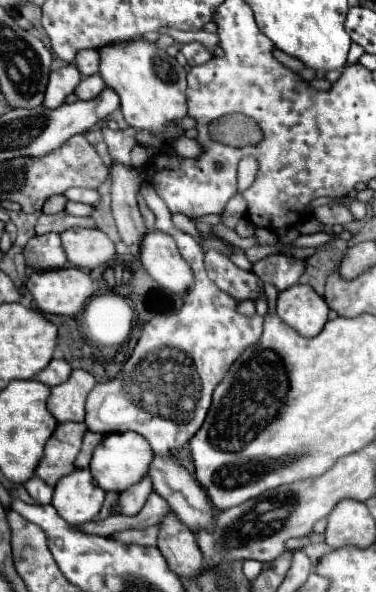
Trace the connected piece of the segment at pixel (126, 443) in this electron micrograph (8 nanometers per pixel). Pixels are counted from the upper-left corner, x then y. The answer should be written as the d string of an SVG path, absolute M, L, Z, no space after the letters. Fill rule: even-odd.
M124 431L124 433L110 433L102 439L102 443L94 451L94 457L92 457L88 469L94 477L94 481L104 491L122 493L124 489L138 483L148 473L150 461L152 461L152 449L150 449L148 441L134 431Z

